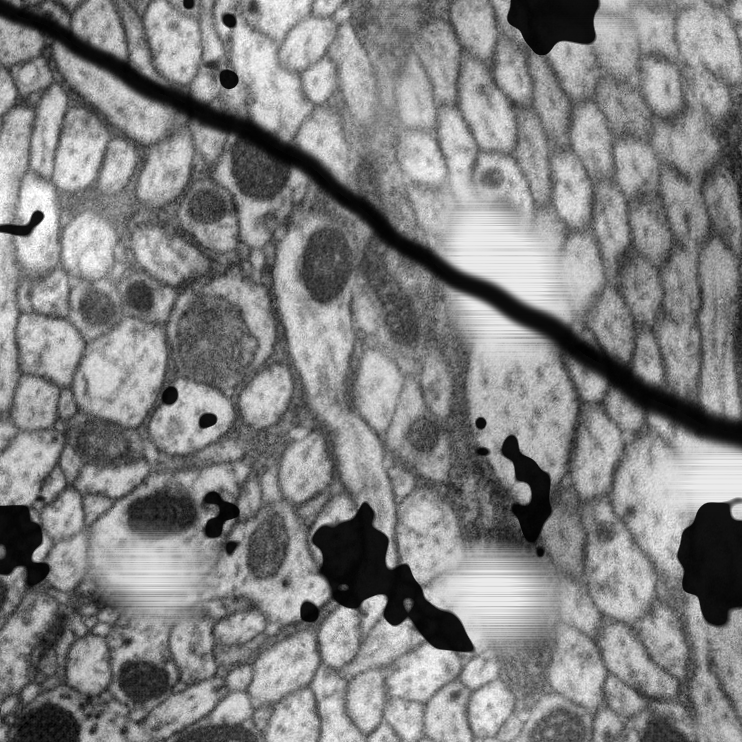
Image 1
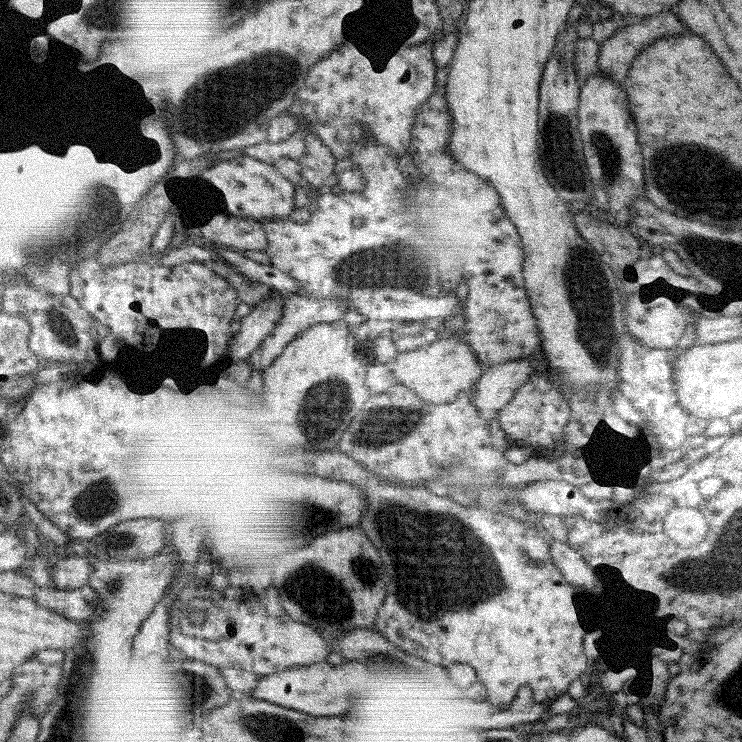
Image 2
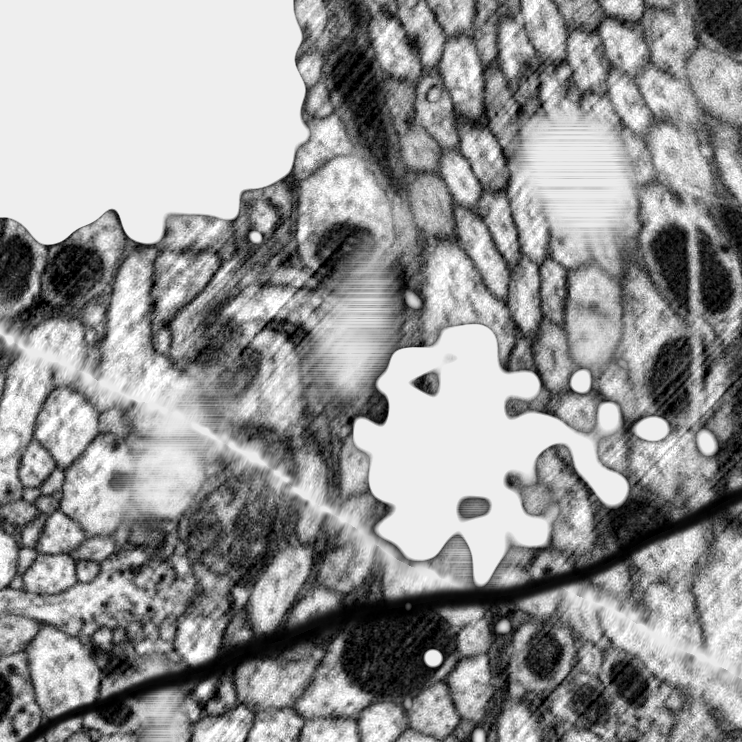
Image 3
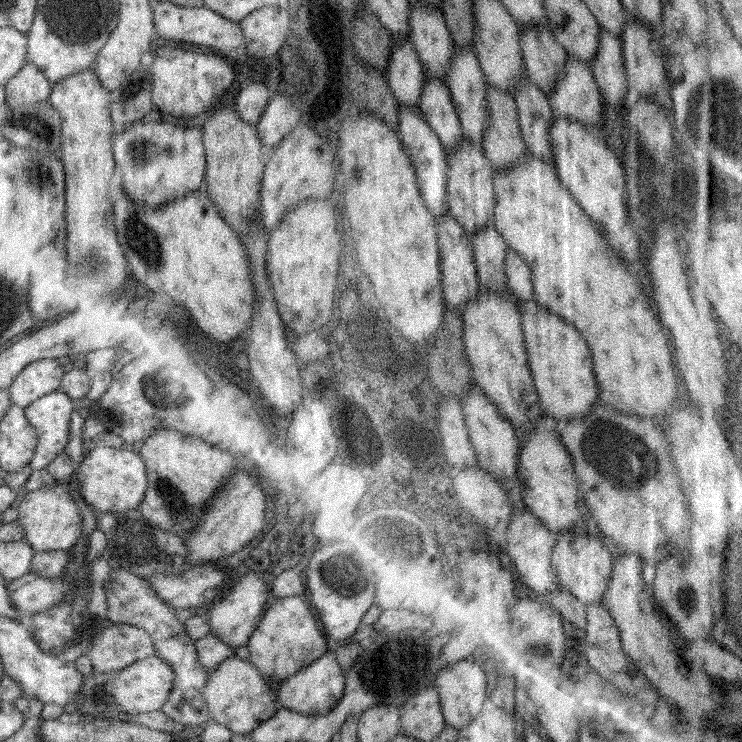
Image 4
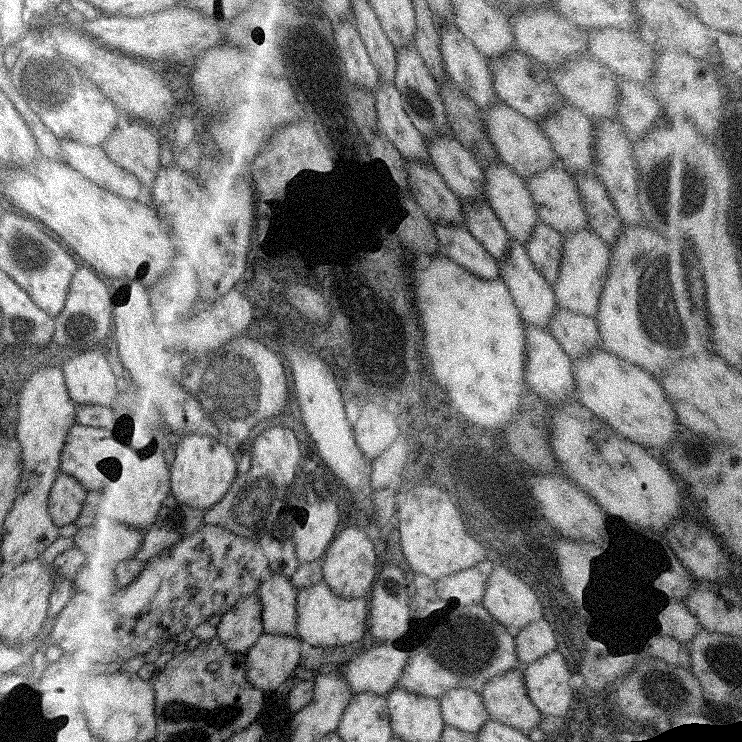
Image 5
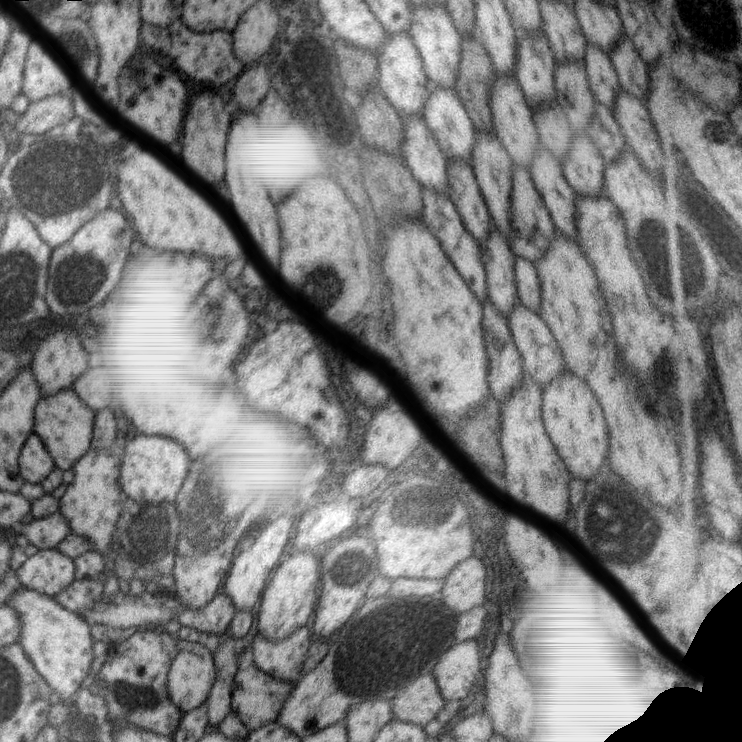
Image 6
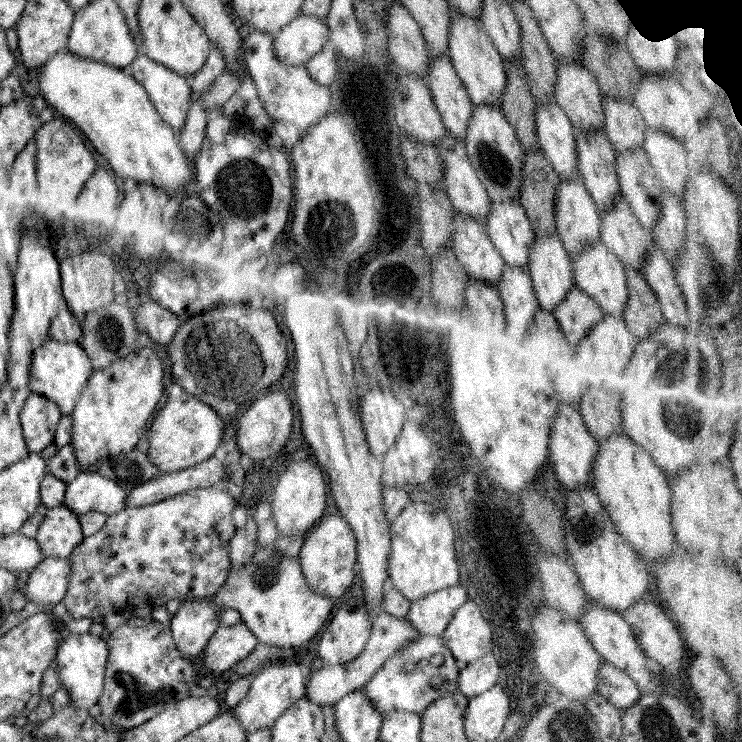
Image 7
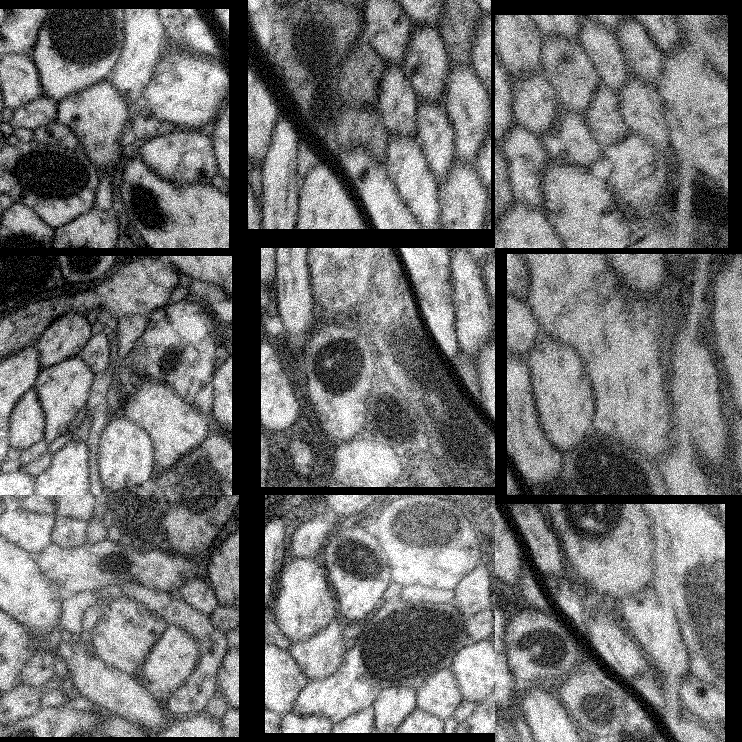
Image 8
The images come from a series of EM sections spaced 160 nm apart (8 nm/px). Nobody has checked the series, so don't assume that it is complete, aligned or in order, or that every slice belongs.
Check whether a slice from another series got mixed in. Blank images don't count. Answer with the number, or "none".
2

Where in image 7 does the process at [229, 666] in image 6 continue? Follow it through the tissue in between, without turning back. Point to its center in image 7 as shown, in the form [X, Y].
[243, 543]

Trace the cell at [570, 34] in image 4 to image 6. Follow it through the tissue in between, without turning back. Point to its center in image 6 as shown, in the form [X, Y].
[574, 96]

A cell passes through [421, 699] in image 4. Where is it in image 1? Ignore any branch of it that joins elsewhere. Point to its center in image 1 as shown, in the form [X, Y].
[445, 716]

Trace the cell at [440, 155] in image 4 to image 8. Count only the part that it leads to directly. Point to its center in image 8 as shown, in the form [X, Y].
[402, 159]

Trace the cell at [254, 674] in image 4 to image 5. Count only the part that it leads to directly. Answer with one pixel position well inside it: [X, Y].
[374, 672]

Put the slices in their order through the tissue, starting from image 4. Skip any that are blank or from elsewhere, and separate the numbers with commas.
4, 8, 6, 3, 5, 7, 1

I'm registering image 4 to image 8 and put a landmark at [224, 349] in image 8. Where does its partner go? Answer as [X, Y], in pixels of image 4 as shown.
[218, 362]

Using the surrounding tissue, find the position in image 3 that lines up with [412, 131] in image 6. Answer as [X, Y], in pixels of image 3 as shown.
[429, 125]

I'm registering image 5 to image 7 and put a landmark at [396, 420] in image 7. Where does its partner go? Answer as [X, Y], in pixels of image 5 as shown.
[389, 408]

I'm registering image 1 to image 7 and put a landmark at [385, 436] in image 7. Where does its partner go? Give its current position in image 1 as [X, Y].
[384, 424]

